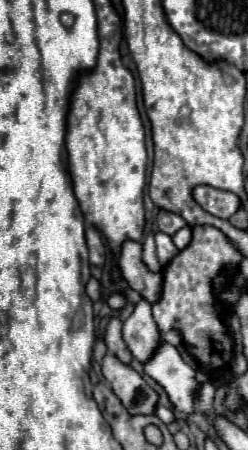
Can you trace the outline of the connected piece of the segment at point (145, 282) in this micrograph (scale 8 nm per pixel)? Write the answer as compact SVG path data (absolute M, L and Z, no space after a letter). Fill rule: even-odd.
M124 242L118 252L118 268L124 276L124 280L130 284L130 288L138 290L148 302L156 302L160 294L162 274L152 274L146 270L146 266L140 260L142 246L140 242Z

